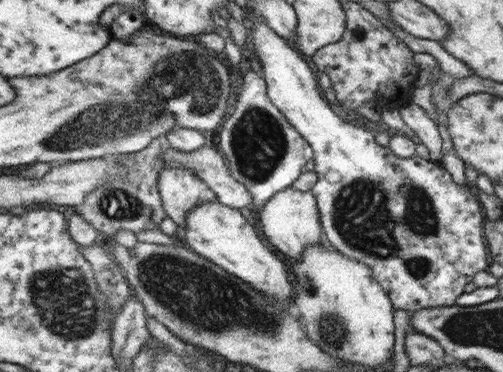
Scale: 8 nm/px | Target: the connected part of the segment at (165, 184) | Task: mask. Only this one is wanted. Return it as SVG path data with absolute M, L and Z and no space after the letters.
M165 167L158 174L158 189L159 194L163 198L163 206L165 208L166 216L171 218L177 226L185 228L186 216L194 206L201 203L215 201L217 195L214 190L211 190L206 183L196 174L195 171L187 167Z

